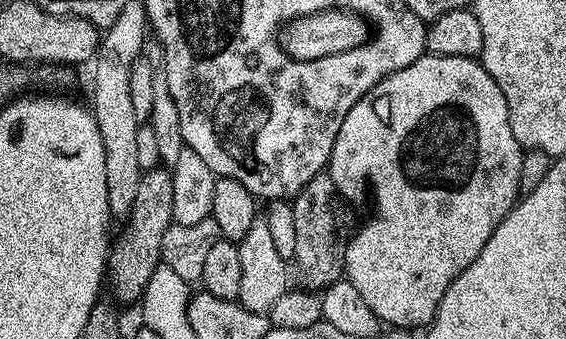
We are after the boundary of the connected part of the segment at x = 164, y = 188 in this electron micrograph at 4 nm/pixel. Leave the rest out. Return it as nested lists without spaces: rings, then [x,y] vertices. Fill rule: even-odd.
[[[164,166],[152,167],[141,176],[139,189],[135,193],[135,205],[131,205],[131,213],[124,224],[125,232],[118,239],[116,236],[107,260],[107,287],[113,290],[112,298],[118,304],[136,304],[144,295],[155,269],[162,266],[163,233],[167,233],[174,223],[171,209],[174,189],[172,170]]]

